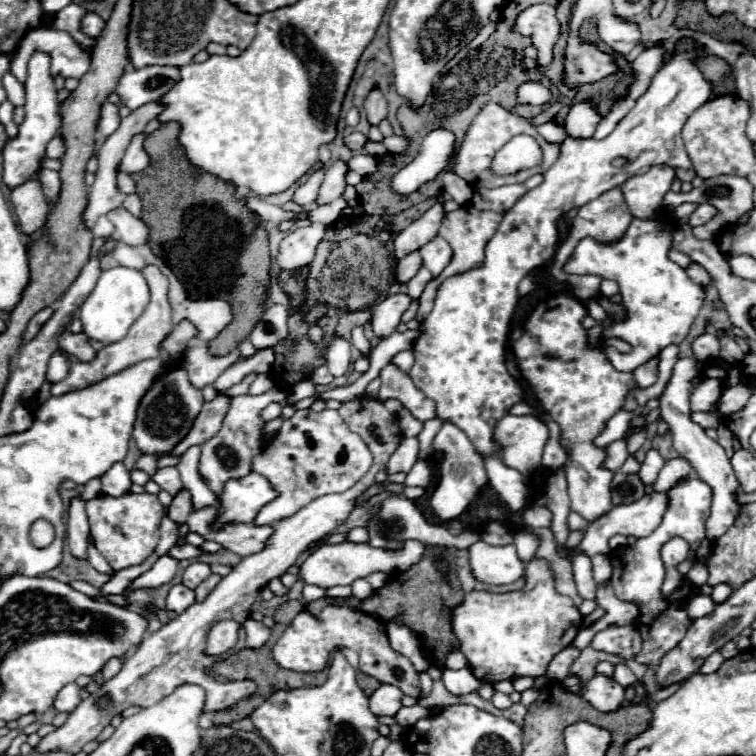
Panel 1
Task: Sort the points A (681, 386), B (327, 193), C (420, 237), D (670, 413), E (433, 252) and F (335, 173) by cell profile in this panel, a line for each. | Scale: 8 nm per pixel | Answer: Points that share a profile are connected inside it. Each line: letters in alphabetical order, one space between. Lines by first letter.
A D
B F
C
E

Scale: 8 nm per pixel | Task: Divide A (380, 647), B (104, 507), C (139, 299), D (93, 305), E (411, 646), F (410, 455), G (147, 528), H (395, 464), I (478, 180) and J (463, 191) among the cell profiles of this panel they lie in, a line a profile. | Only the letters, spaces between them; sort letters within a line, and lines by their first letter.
A
B G
C D
E
F H
I
J

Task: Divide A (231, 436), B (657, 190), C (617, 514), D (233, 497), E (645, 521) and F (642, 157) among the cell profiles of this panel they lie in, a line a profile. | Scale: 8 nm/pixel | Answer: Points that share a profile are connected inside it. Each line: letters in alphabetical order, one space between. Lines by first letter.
A
B
C E
D
F

